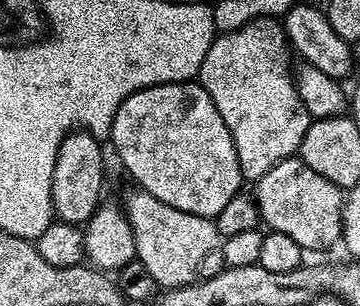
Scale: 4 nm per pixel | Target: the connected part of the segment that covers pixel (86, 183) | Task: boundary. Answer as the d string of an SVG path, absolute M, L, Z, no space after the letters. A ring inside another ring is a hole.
M83 131L70 132L62 139L54 163L54 179L52 180L52 212L55 220L83 226L96 214L96 208L102 203L103 197L100 196L104 193L104 153L100 150L100 145L101 142L91 133Z

